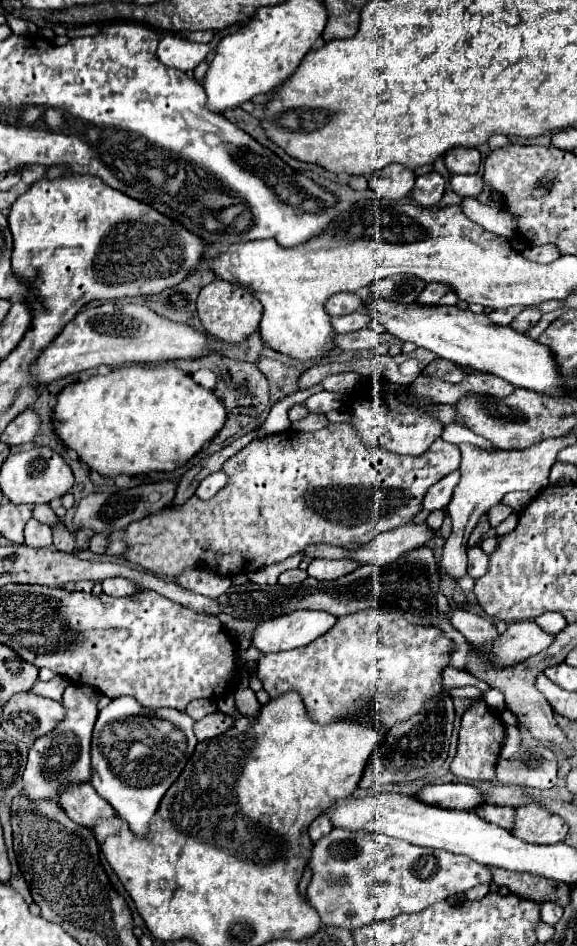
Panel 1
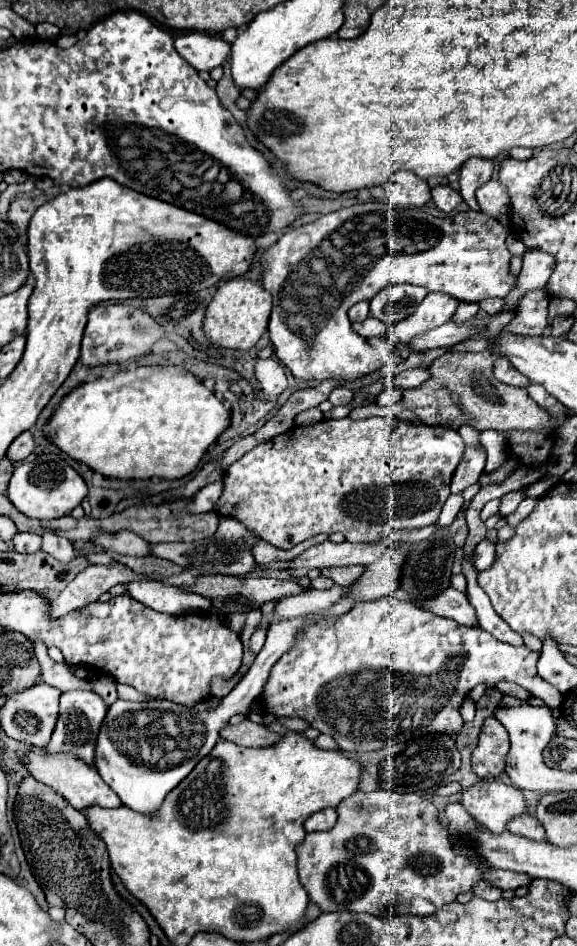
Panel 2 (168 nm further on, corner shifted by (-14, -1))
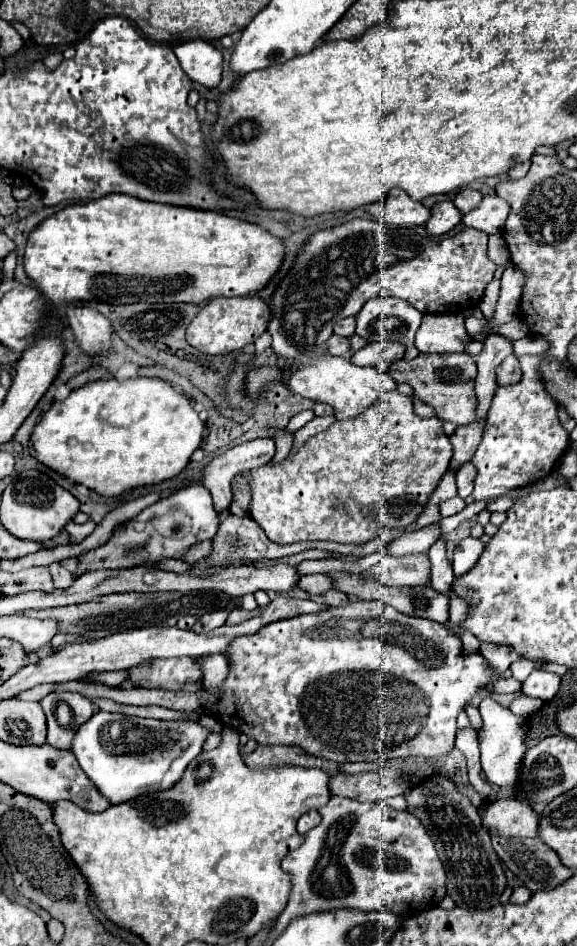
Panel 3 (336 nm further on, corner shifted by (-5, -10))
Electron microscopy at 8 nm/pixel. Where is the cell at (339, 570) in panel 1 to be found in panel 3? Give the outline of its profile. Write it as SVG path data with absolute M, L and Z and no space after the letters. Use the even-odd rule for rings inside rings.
M304 575L304 577L300 577L298 587L310 595L322 595L330 589L330 577L326 577L326 575Z

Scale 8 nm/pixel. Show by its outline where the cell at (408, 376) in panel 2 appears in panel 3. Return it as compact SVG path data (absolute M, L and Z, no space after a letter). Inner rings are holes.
M386 393L360 417L334 421L326 431L310 437L296 455L280 465L262 465L250 473L252 505L250 517L274 543L336 541L366 543L376 537L376 529L398 529L414 523L440 477L452 459L452 445L442 431L440 419L422 419L412 409L412 399L402 393Z

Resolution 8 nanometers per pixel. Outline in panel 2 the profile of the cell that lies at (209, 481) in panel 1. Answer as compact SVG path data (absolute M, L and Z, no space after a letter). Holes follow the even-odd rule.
M223 482L207 484L205 488L201 488L201 490L193 496L193 502L189 504L187 510L189 510L189 512L211 512L221 494L223 494Z

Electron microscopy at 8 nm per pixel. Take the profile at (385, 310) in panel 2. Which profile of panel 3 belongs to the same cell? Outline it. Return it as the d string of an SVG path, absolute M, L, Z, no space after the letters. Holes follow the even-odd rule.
M392 297L370 299L356 317L356 335L368 343L398 341L414 349L414 335L420 327L422 313L410 303Z

